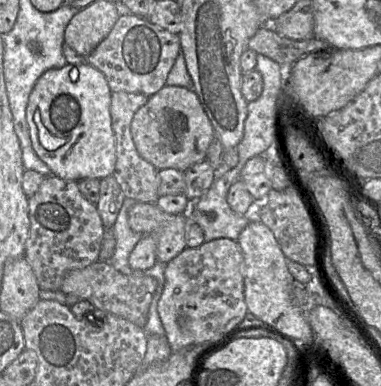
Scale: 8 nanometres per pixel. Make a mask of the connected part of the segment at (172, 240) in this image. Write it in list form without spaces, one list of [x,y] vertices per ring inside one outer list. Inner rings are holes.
[[[135,202],[128,213],[130,228],[142,235],[151,235],[157,241],[157,261],[168,263],[171,259],[181,253],[186,247],[186,227],[188,215],[170,214],[158,207],[156,203]]]

